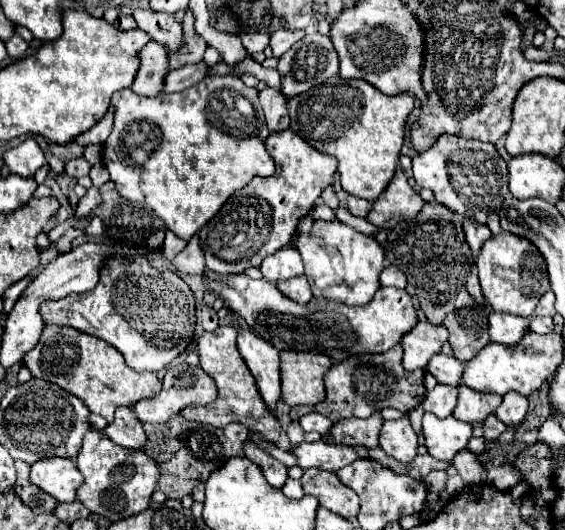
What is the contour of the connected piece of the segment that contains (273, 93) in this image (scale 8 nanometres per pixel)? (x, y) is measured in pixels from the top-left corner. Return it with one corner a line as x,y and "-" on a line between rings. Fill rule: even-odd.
266,86
264,90
260,90
258,98
260,98
260,106
262,106
262,110
264,110
266,124
268,124
270,132
286,130
286,128
290,126
290,116
288,116
288,106
286,106
288,102
286,102
286,98
284,98
278,90
274,90
274,88
270,88
270,86

